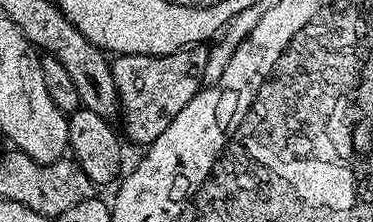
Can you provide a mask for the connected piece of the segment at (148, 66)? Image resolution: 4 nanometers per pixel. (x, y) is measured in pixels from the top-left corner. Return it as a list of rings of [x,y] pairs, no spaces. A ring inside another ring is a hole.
[[[190,45],[166,55],[117,55],[111,66],[117,90],[120,130],[133,143],[153,143],[175,117],[202,90],[201,78],[207,65],[209,47]]]

